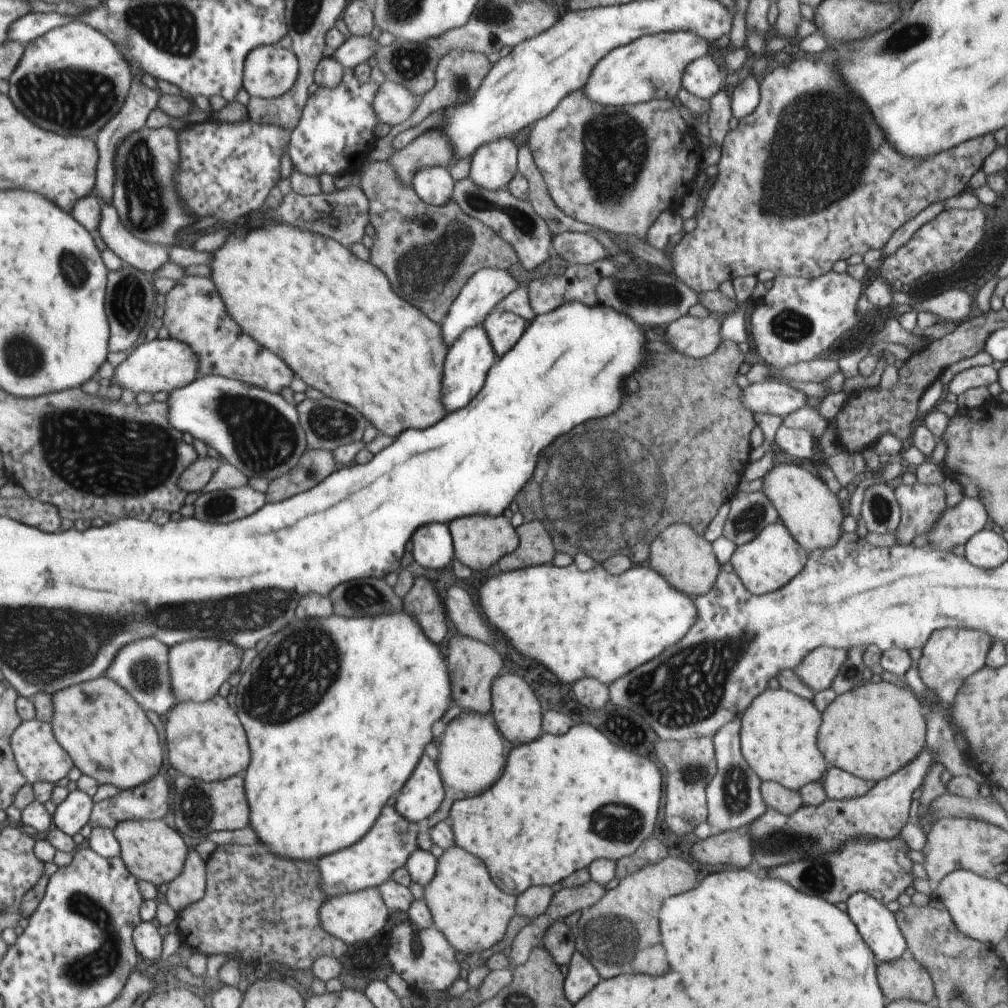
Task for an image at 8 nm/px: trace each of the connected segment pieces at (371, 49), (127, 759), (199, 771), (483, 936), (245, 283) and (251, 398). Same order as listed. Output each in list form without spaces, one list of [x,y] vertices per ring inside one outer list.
[[[352,35],[344,44],[334,51],[329,51],[329,55],[334,58],[336,62],[345,71],[356,69],[361,63],[366,63],[369,58],[372,58],[378,50],[379,44],[372,36],[358,37]]]
[[[103,675],[95,680],[58,690],[51,697],[54,699],[54,717],[50,724],[55,728],[56,739],[67,750],[71,759],[75,760],[76,768],[82,775],[94,778],[99,785],[112,784],[122,791],[144,785],[161,772],[164,752],[158,732],[146,718],[144,708],[126,687]]]
[[[222,696],[211,701],[178,703],[167,715],[168,766],[170,772],[188,775],[202,782],[224,781],[248,768],[250,752],[246,732],[236,712]]]
[[[455,845],[446,848],[444,854],[436,860],[436,874],[424,886],[423,901],[430,910],[434,927],[448,940],[448,944],[456,952],[473,955],[489,950],[504,937],[506,930],[508,930],[508,924],[516,915],[517,896],[500,890],[490,876],[486,866],[476,856]]]
[[[285,223],[270,224],[257,228],[236,225],[236,230],[232,230],[228,234],[226,244],[216,248],[210,254],[212,261],[206,265],[206,268],[210,268],[210,272],[212,272],[210,278],[215,283],[216,290],[226,304],[231,318],[239,324],[248,336],[254,338],[260,346],[268,348],[273,354],[278,355],[280,360],[284,360],[288,364],[288,368],[292,368],[292,372],[298,378],[304,380],[309,387],[319,390],[324,394],[324,397],[344,402],[356,408],[372,426],[376,426],[382,434],[388,434],[388,436],[398,436],[398,434],[402,434],[408,428],[414,428],[414,430],[430,428],[430,426],[438,424],[444,418],[444,414],[448,414],[444,410],[444,404],[440,404],[442,372],[448,350],[445,347],[444,340],[442,340],[440,325],[429,320],[429,317],[422,310],[414,308],[412,304],[402,300],[392,290],[388,278],[376,266],[373,266],[371,262],[360,260],[351,252],[350,248],[342,246],[340,242],[332,238]]]
[[[203,375],[195,382],[168,392],[168,422],[219,452],[224,461],[250,478],[274,481],[287,474],[307,452],[297,406],[278,394],[219,375]]]

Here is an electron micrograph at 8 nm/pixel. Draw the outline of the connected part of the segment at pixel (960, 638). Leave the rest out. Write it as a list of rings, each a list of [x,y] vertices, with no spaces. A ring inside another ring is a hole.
[[[955,627],[936,630],[924,644],[922,658],[917,662],[922,682],[930,690],[934,690],[940,696],[940,701],[949,707],[956,700],[956,692],[960,690],[962,684],[986,665],[992,642],[994,638],[982,630]]]

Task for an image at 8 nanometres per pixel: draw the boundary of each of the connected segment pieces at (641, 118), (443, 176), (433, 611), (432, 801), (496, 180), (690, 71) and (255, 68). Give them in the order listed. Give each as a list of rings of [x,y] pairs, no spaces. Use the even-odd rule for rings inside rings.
[[[581,89],[568,94],[551,114],[534,124],[528,144],[549,195],[561,212],[585,225],[605,230],[610,238],[626,236],[628,240],[636,240],[636,236],[646,238],[648,228],[658,214],[668,210],[676,198],[690,192],[690,182],[696,176],[698,166],[707,163],[697,133],[668,98],[634,106],[600,106],[592,104]],[[668,142],[674,148],[672,152],[666,148]]]
[[[432,166],[420,168],[413,178],[413,190],[422,202],[440,207],[451,200],[455,182],[449,168]]]
[[[414,578],[412,589],[404,598],[403,606],[420,622],[420,628],[424,634],[428,634],[428,640],[440,644],[446,636],[446,616],[444,608],[440,604],[440,598],[436,594],[434,586],[428,584],[424,578]]]
[[[426,754],[403,785],[394,808],[408,822],[417,823],[432,816],[444,801],[445,790],[437,765]]]
[[[497,138],[476,150],[470,162],[472,184],[480,190],[502,190],[518,173],[518,152],[510,138]]]
[[[712,56],[692,60],[682,74],[681,86],[689,94],[702,99],[712,99],[722,88],[722,72]]]
[[[280,45],[260,46],[246,60],[244,90],[262,99],[287,94],[298,78],[298,58]]]

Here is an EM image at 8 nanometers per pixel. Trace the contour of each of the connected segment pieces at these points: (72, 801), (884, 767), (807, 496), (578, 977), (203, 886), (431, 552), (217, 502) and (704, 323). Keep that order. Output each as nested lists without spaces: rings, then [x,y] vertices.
[[[79,789],[68,794],[68,798],[57,806],[54,824],[68,836],[73,837],[90,821],[93,800]]]
[[[864,682],[863,685],[838,695],[837,698],[822,712],[821,724],[817,733],[817,748],[833,766],[863,780],[878,783],[884,778],[900,771],[900,768],[912,762],[926,745],[927,726],[922,704],[909,688],[902,688],[892,682]]]
[[[785,461],[774,464],[768,473],[762,478],[764,496],[776,508],[781,523],[790,530],[792,538],[805,550],[812,552],[820,548],[832,548],[836,540],[840,540],[842,532],[842,520],[846,512],[842,511],[841,501],[828,489],[820,476]]]
[[[576,951],[568,964],[568,974],[563,982],[566,998],[575,1005],[601,979],[594,965],[587,958],[584,958],[580,952]]]
[[[196,848],[190,850],[187,867],[184,868],[179,878],[168,886],[168,891],[163,898],[173,910],[176,910],[177,914],[190,905],[203,901],[208,890],[207,862],[200,857]]]
[[[430,524],[422,526],[420,532],[412,538],[414,546],[414,560],[422,564],[424,568],[442,570],[452,560],[452,536],[448,532],[448,526],[442,524]]]
[[[248,485],[202,492],[192,503],[193,517],[202,522],[234,522],[256,513],[266,504],[266,493],[256,492]]]
[[[715,314],[708,318],[686,315],[670,322],[663,338],[668,346],[672,346],[672,350],[678,350],[692,360],[702,359],[712,354],[720,344],[720,326]]]

